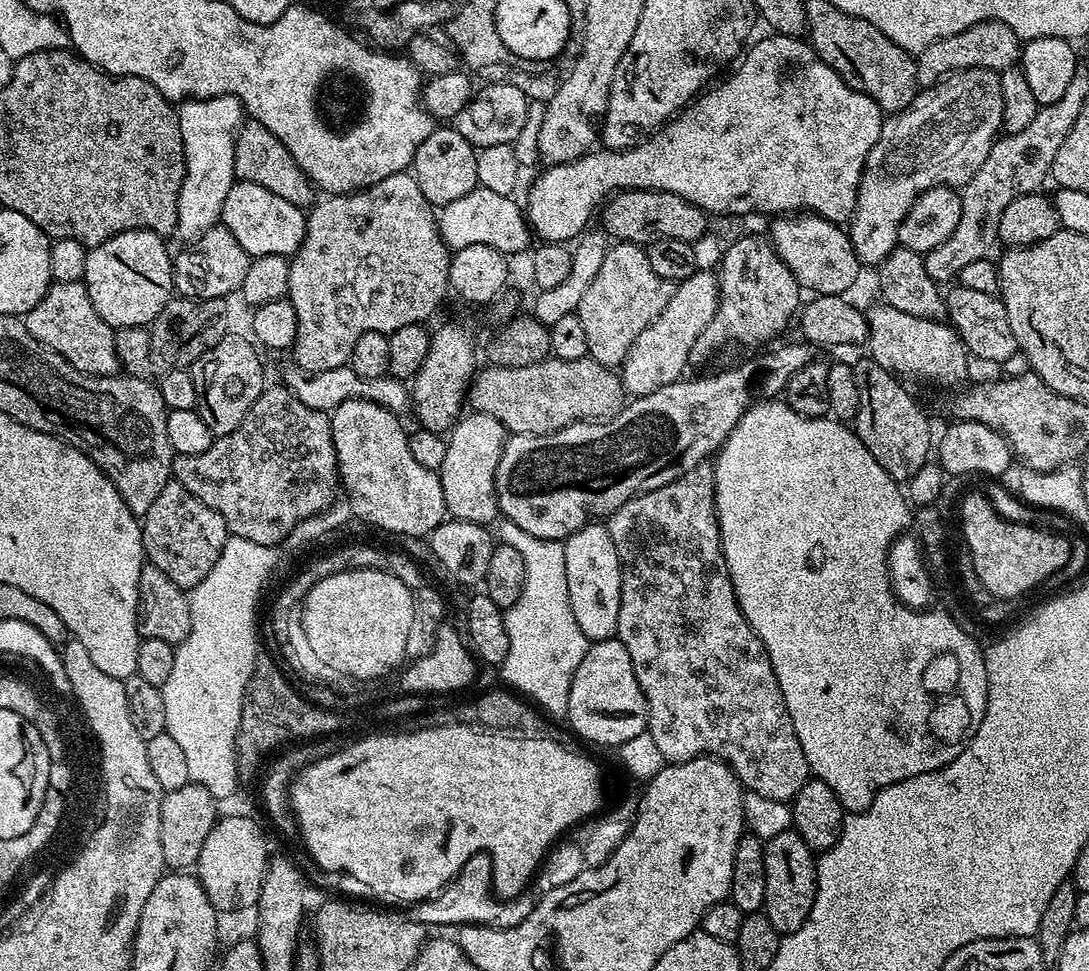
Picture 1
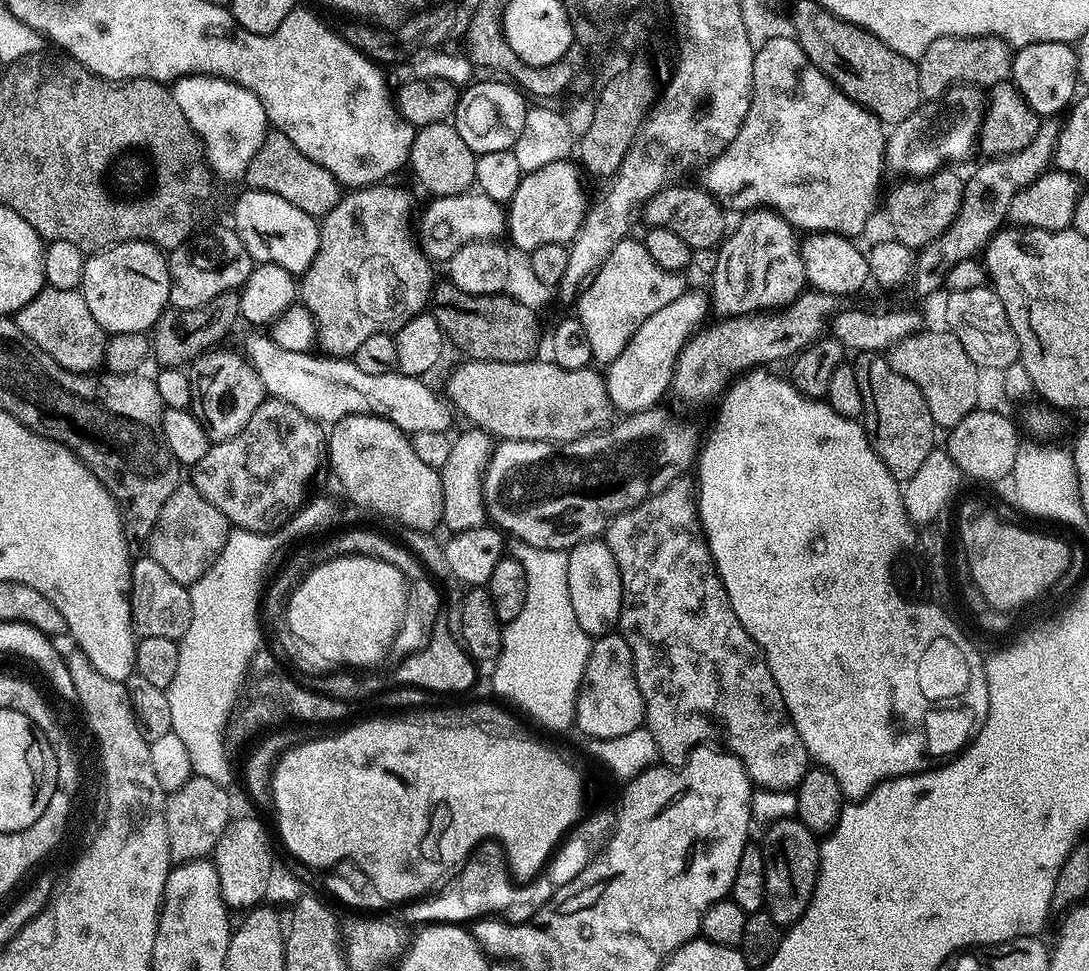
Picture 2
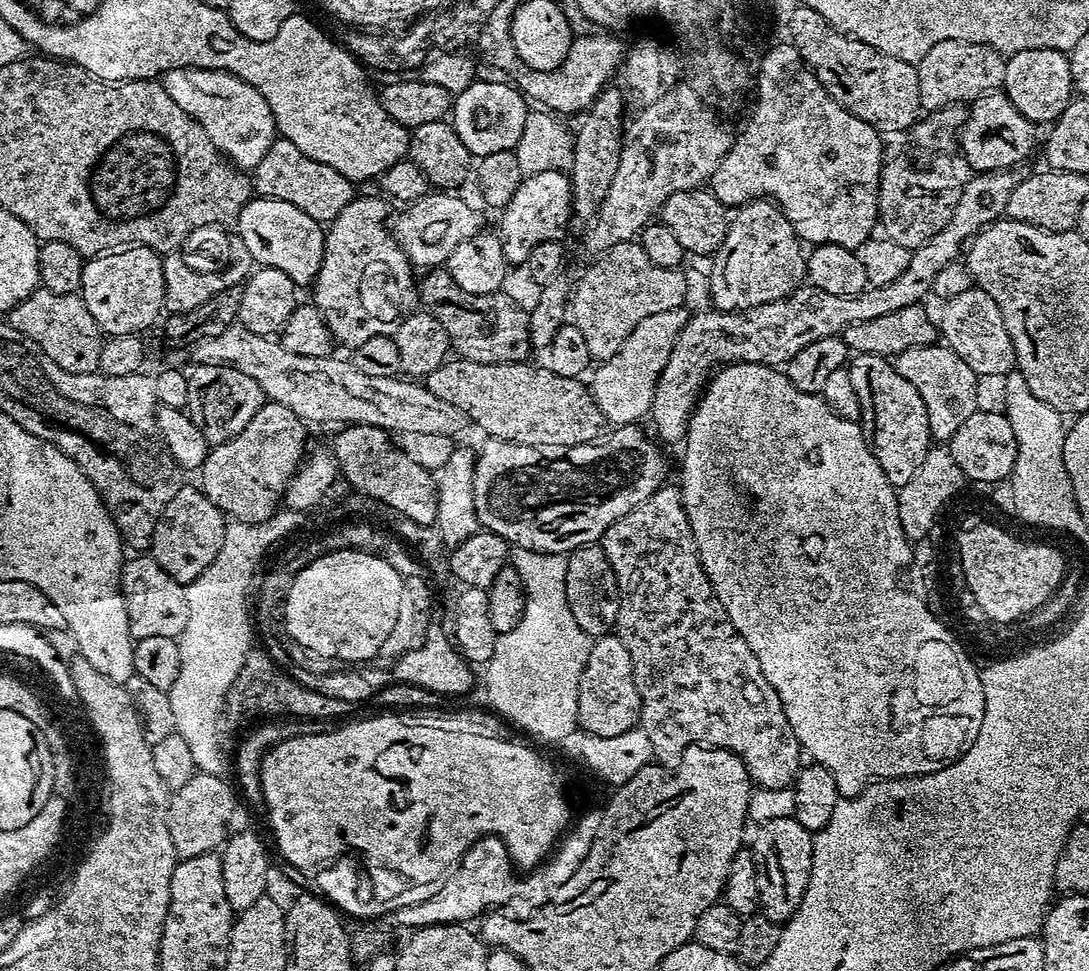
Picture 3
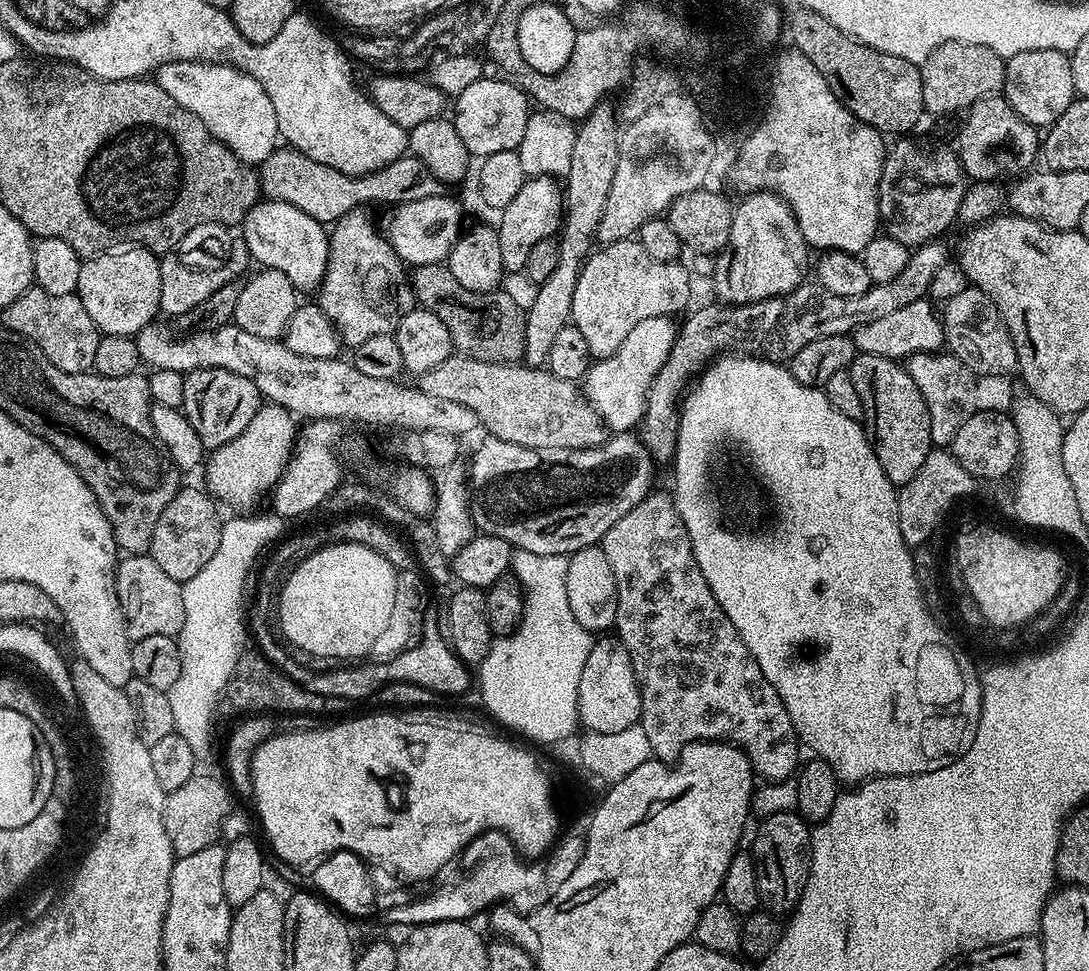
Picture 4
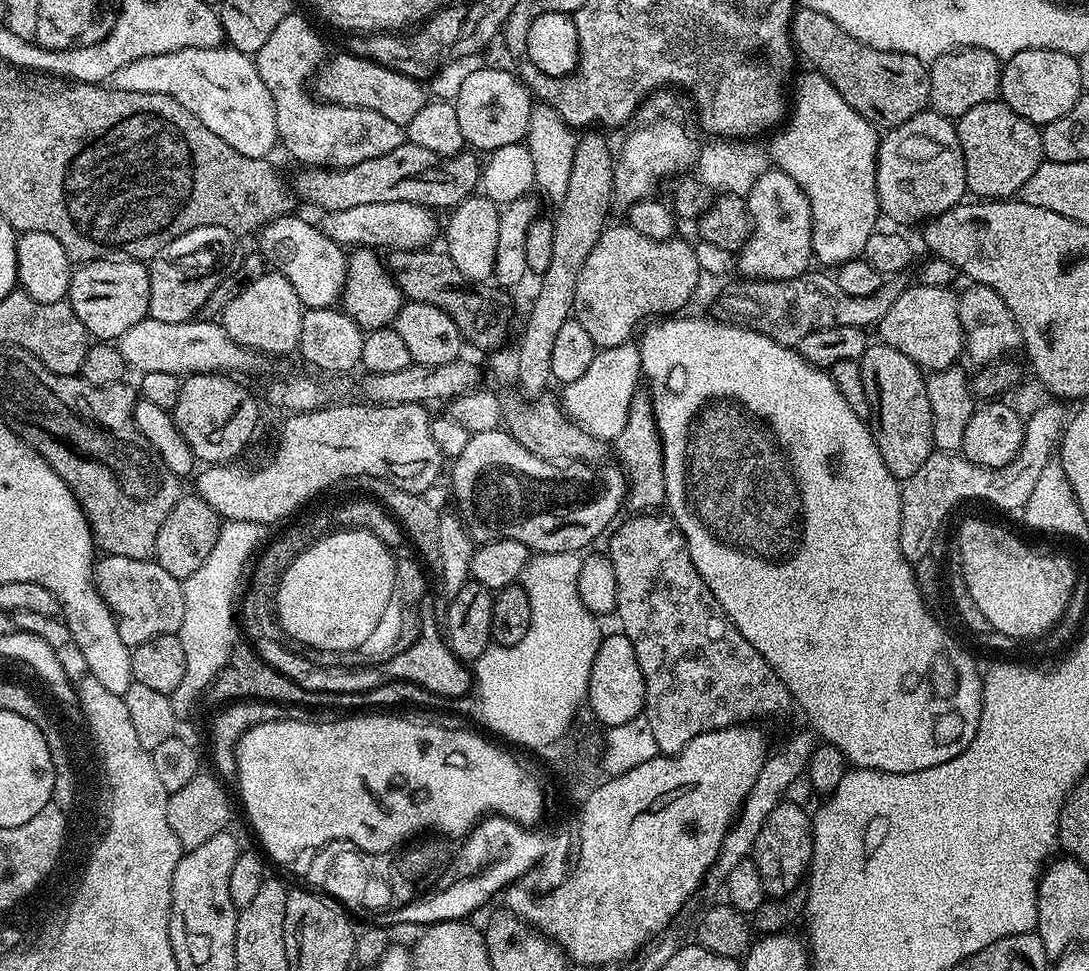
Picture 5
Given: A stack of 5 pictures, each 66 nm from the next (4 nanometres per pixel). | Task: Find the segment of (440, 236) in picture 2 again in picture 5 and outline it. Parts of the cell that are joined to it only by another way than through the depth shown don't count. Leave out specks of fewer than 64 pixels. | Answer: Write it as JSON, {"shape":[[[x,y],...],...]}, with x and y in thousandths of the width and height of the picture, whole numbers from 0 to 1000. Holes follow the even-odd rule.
{"shape":[[[340,208],[340,212],[321,212],[321,216],[298,218],[292,227],[292,234],[299,245],[313,253],[344,253],[368,260],[394,254],[399,243],[401,246],[400,222],[398,215],[380,208]]]}

